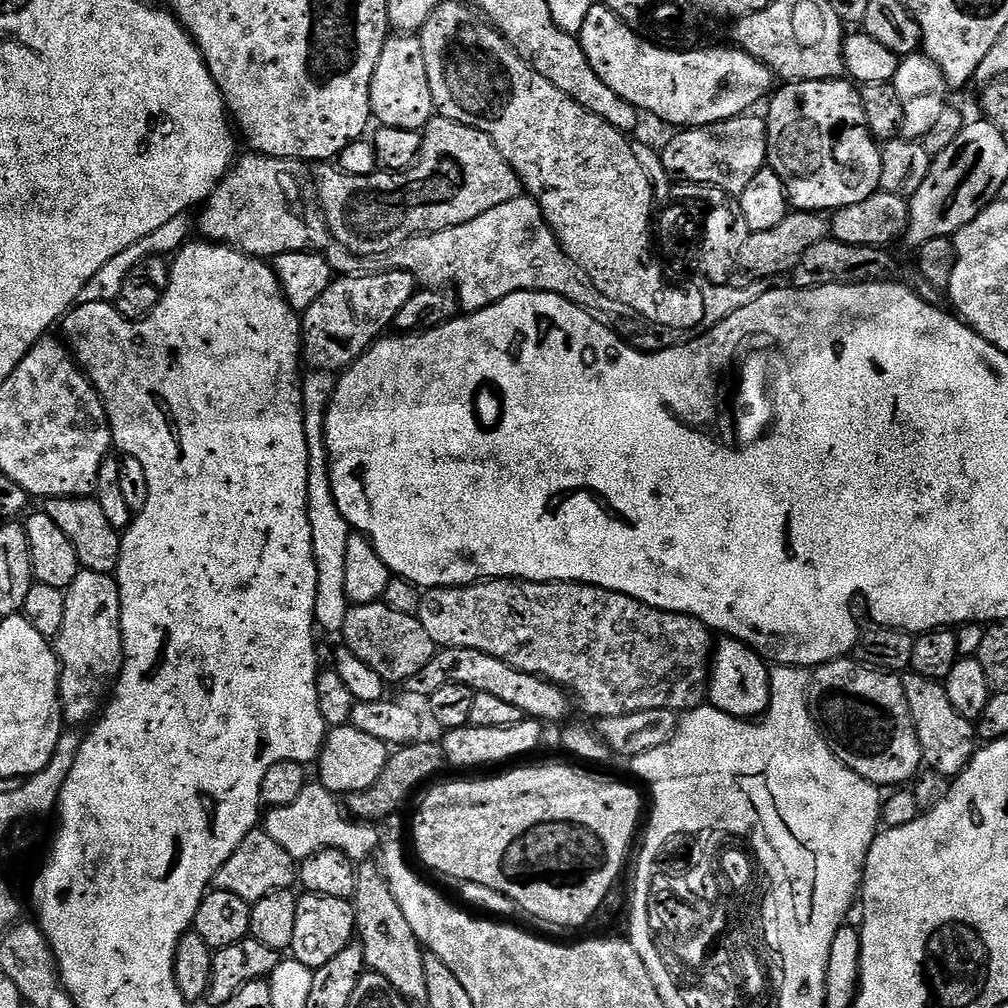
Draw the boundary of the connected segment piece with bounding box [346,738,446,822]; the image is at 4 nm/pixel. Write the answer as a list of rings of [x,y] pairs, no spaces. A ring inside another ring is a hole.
[[[424,738],[417,743],[403,745],[389,755],[386,770],[382,770],[378,782],[374,782],[374,786],[370,786],[370,790],[347,793],[346,811],[349,817],[360,822],[377,822],[376,820],[384,820],[387,816],[394,815],[411,798],[412,791],[419,784],[427,785],[429,783],[427,780],[440,767],[445,767],[445,764],[444,749],[439,743],[431,744],[427,738]]]

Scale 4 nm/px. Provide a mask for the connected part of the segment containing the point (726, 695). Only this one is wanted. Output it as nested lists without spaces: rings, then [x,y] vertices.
[[[724,638],[715,645],[708,673],[707,703],[740,720],[754,720],[764,715],[774,698],[774,680],[764,657],[749,644]]]

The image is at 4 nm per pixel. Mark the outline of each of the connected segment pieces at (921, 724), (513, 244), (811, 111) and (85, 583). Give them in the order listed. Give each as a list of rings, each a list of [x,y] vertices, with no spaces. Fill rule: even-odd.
[[[909,671],[903,677],[906,702],[912,711],[918,742],[922,746],[924,764],[931,771],[949,778],[955,778],[964,771],[978,751],[978,728],[954,708],[950,694],[946,694],[943,683],[931,680],[922,674]]]
[[[521,194],[502,206],[494,206],[494,210],[486,210],[486,214],[465,224],[443,228],[437,232],[425,232],[422,236],[412,236],[402,242],[402,246],[386,253],[382,264],[385,269],[393,272],[414,274],[417,285],[424,288],[454,290],[456,297],[460,299],[461,309],[468,314],[480,312],[502,298],[519,292],[558,294],[587,309],[593,307],[594,298],[596,299],[591,277],[564,252],[556,232],[546,222],[539,203],[527,194]]]
[[[848,78],[797,80],[783,87],[766,111],[767,167],[782,178],[789,205],[801,212],[828,214],[881,191],[881,145],[868,128],[859,87]]]
[[[81,570],[74,582],[70,582],[64,597],[66,618],[62,621],[62,630],[54,637],[56,658],[60,661],[60,704],[64,707],[64,718],[69,725],[84,726],[99,717],[116,687],[116,679],[124,668],[124,643],[120,629],[120,588],[116,585],[115,575]]]

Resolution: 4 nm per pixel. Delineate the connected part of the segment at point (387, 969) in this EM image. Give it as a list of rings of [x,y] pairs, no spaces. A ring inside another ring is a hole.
[[[364,862],[356,873],[356,936],[364,949],[364,962],[371,971],[382,974],[391,988],[413,1005],[423,1005],[428,998],[424,973],[425,949],[410,930],[402,906],[388,885],[388,879],[376,862]],[[416,1003],[416,1004],[415,1004]]]

